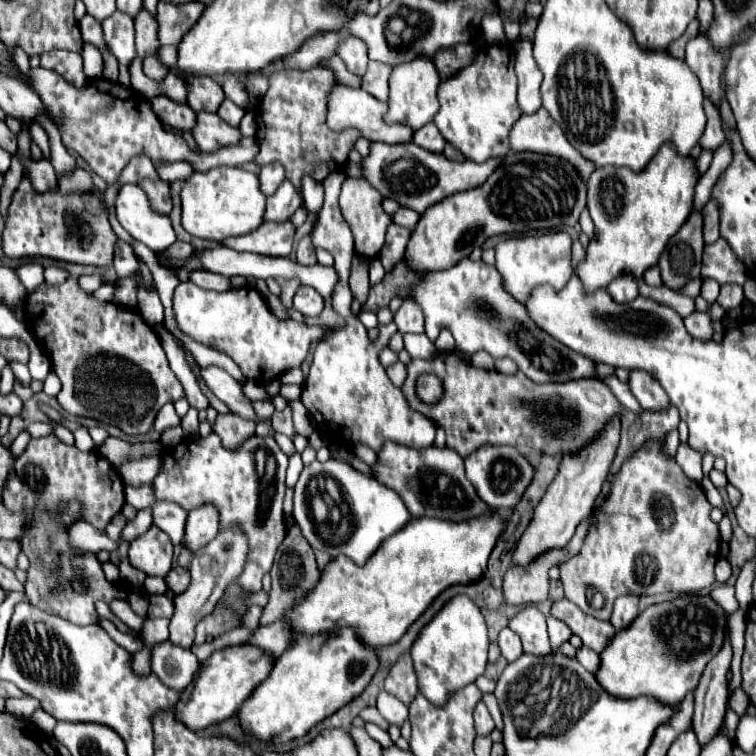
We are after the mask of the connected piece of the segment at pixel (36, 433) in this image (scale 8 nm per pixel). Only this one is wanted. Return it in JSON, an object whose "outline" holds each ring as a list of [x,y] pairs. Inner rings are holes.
{"outline":[[[32,423],[27,427],[32,438],[53,434],[51,423]]]}

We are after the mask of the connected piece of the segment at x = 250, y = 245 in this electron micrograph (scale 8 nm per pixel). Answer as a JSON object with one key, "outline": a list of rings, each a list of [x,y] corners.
{"outline":[[[262,223],[256,231],[242,235],[242,237],[230,237],[222,241],[222,245],[236,249],[236,251],[250,251],[270,257],[288,257],[294,243],[294,223]]]}

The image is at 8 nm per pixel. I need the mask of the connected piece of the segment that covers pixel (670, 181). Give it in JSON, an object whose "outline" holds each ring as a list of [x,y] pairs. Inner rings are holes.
{"outline":[[[664,143],[658,153],[652,157],[652,161],[646,165],[644,171],[636,173],[630,167],[600,167],[596,169],[588,179],[588,209],[590,217],[596,225],[596,241],[590,241],[586,249],[586,259],[576,267],[576,275],[582,279],[586,291],[596,291],[600,287],[608,287],[608,283],[618,273],[636,273],[640,281],[640,295],[652,297],[655,301],[672,307],[682,318],[695,312],[694,300],[682,295],[666,286],[651,287],[642,281],[642,271],[648,267],[654,267],[658,263],[660,251],[664,251],[668,239],[676,235],[676,231],[684,225],[684,219],[688,219],[694,203],[694,189],[700,181],[700,173],[696,167],[696,159],[688,155],[680,155],[672,143]]]}

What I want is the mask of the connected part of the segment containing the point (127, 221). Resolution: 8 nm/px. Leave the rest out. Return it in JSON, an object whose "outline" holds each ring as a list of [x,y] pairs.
{"outline":[[[124,185],[116,199],[116,217],[120,225],[154,253],[170,247],[176,233],[168,215],[152,211],[148,195],[140,185]]]}

